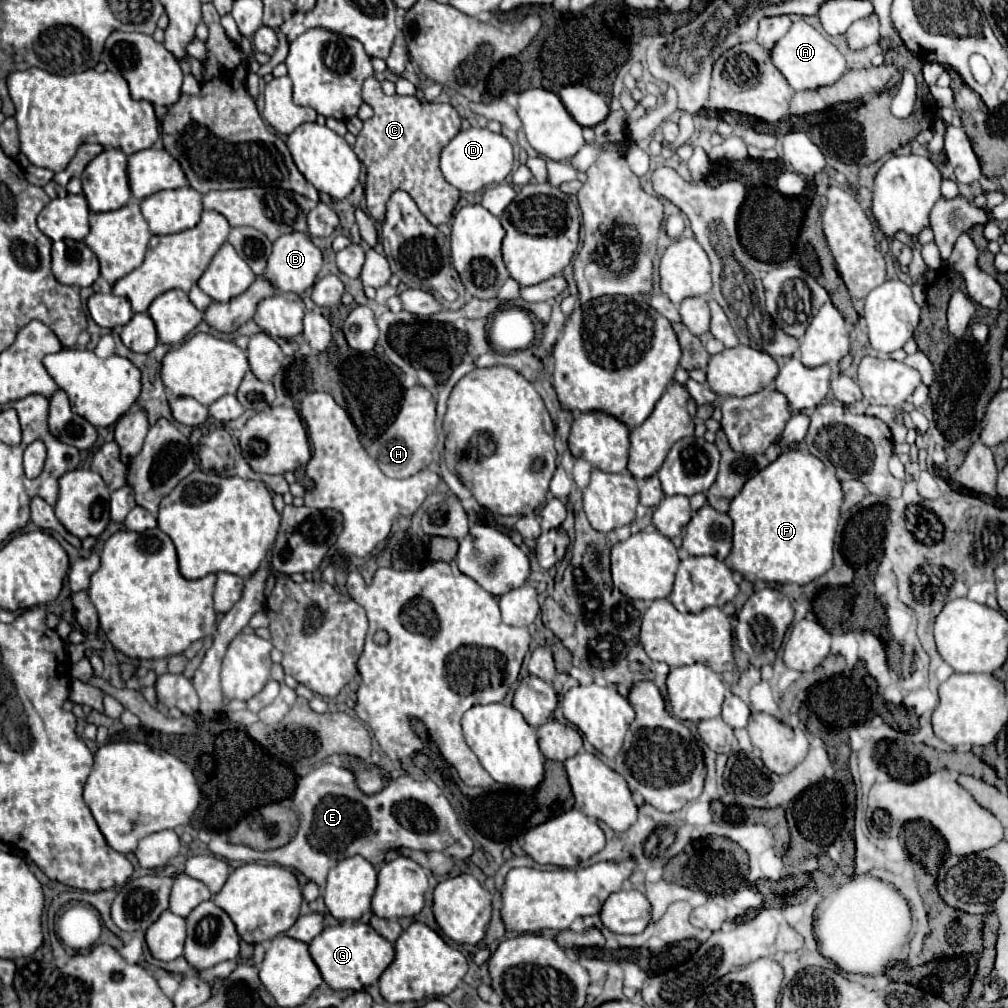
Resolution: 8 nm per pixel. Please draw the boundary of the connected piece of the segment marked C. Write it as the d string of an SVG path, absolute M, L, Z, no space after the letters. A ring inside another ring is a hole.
M368 78L364 82L362 100L374 110L374 116L364 122L364 128L356 138L354 152L366 166L366 176L368 176L366 178L366 202L368 202L370 216L376 222L384 222L388 198L392 196L392 192L404 190L412 196L412 200L418 204L420 212L428 218L430 224L434 224L434 226L446 224L452 218L452 212L454 212L454 206L460 198L460 192L444 180L440 166L438 166L438 158L440 158L442 148L460 132L462 120L460 120L458 112L450 104L434 104L434 102L420 104L414 96L398 96L398 94L386 96L376 78Z

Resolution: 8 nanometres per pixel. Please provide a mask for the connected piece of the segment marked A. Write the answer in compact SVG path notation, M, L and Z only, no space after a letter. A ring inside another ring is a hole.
M796 20L792 24L790 32L774 46L770 58L796 92L808 90L808 88L830 86L838 82L840 76L846 72L846 58L838 52L838 48L804 20Z

